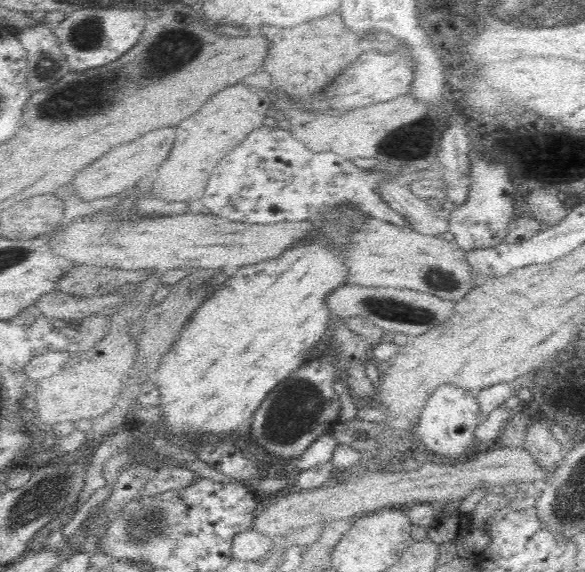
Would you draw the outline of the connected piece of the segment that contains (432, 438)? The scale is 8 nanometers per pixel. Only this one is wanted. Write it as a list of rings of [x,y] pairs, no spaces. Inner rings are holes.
[[[441,385],[431,393],[420,420],[415,427],[415,437],[427,451],[442,455],[445,462],[472,453],[476,446],[475,431],[481,422],[480,407],[476,396],[456,385]]]

